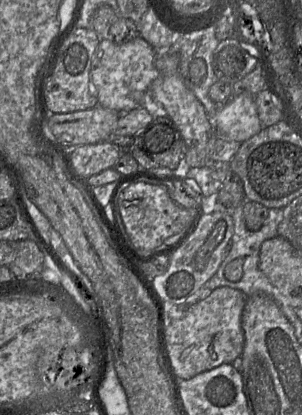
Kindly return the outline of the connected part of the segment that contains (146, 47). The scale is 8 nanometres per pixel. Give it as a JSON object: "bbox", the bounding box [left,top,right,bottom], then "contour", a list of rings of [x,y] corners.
{"bbox":[90,35,158,113],"contour":[[[139,35],[123,44],[116,44],[108,38],[101,39],[93,55],[90,70],[98,105],[119,113],[142,107],[144,95],[158,76],[155,59],[155,49]]]}

